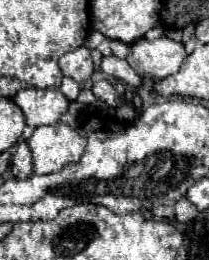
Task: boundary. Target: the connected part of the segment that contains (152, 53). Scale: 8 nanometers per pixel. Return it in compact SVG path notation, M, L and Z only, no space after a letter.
M163 36L153 42L141 38L133 44L131 66L139 76L149 76L153 80L167 78L179 70L185 60L183 44Z

